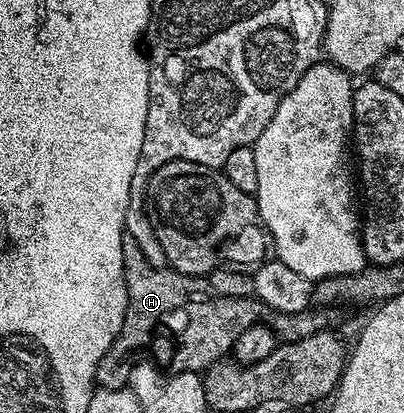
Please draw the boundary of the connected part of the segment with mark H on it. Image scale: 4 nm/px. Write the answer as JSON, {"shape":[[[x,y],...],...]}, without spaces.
{"shape":[[[126,237],[122,243],[124,257],[124,279],[128,291],[128,303],[124,323],[118,332],[118,338],[108,347],[104,359],[94,372],[95,382],[103,389],[125,389],[128,385],[128,364],[126,365],[126,352],[131,349],[134,353],[150,352],[159,369],[170,373],[196,373],[203,371],[223,360],[233,350],[236,339],[248,327],[259,324],[268,310],[261,301],[254,297],[221,297],[212,291],[209,280],[201,277],[189,277],[178,273],[169,267],[156,269],[144,259],[144,251],[136,247],[136,241]]]}

